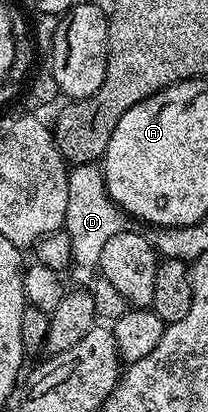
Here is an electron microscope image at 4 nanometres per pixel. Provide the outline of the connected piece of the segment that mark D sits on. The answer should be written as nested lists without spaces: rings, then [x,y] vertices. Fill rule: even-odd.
[[[99,164],[74,165],[68,170],[68,194],[66,195],[66,219],[63,232],[70,235],[72,264],[78,270],[99,266],[102,247],[114,235],[129,228],[130,218],[110,199],[104,182],[104,170]]]

